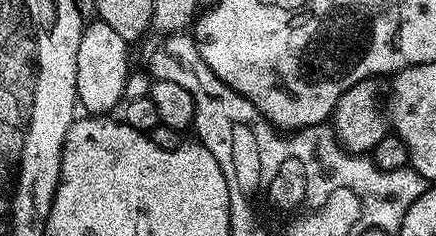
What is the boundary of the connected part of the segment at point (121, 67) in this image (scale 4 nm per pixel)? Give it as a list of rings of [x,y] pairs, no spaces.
[[[101,21],[85,26],[78,45],[78,73],[76,74],[76,97],[81,108],[89,116],[104,117],[121,106],[128,87],[128,49],[130,43],[121,34]]]

